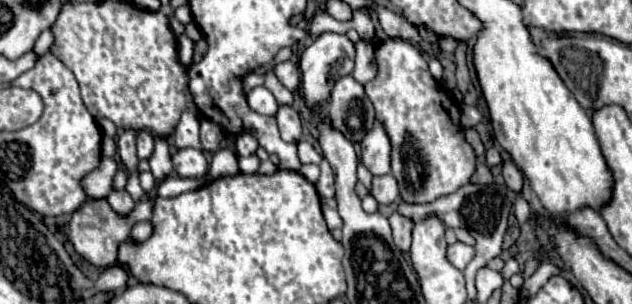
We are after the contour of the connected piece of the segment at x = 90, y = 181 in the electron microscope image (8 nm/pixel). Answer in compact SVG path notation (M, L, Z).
M102 157L100 165L82 179L82 187L84 187L86 195L94 197L94 199L104 199L112 191L114 175L118 169L120 169L120 165L114 157Z

